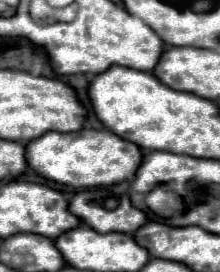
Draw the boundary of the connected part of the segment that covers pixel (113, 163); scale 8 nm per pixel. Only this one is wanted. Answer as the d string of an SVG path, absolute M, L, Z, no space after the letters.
M78 130L72 134L46 132L26 144L26 164L34 172L72 188L94 188L128 182L136 174L140 160L142 152L136 148L136 144L128 144L128 140L120 140L120 136L108 130Z

